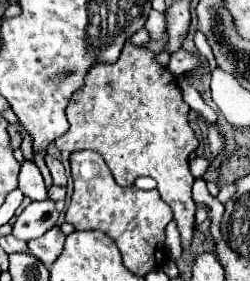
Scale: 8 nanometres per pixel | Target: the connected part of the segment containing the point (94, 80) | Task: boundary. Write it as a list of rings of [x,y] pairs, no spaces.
[[[127,40],[117,62],[91,66],[85,86],[71,96],[67,106],[69,130],[63,138],[55,138],[55,146],[61,152],[99,152],[119,186],[131,186],[139,176],[153,178],[161,198],[173,210],[173,220],[187,248],[195,224],[195,202],[191,198],[195,178],[189,172],[189,154],[199,146],[189,128],[189,110],[181,98],[177,78],[153,60],[151,50]]]

